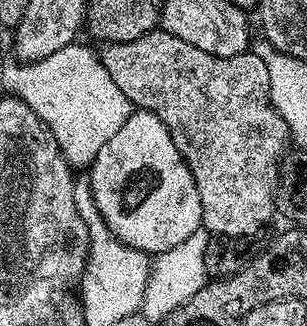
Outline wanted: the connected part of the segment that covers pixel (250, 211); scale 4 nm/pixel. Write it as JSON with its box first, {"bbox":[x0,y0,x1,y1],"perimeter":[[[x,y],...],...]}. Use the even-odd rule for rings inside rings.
{"bbox":[100,31,291,239],"perimeter":[[[155,31],[132,43],[107,44],[100,59],[112,75],[116,87],[124,91],[131,106],[155,113],[168,127],[176,151],[192,171],[192,179],[200,191],[202,229],[218,239],[250,237],[262,229],[276,213],[276,194],[280,189],[280,166],[291,144],[290,129],[270,102],[268,67],[257,51],[247,51],[231,57],[208,55],[184,39],[165,31]]]}

